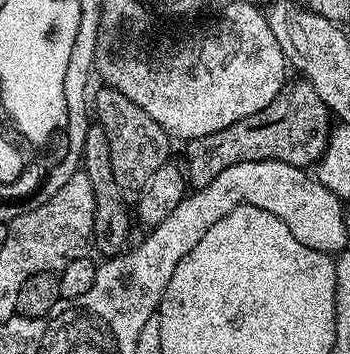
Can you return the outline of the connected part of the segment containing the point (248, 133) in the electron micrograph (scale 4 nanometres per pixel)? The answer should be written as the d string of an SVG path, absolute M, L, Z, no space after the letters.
M287 81L268 108L260 108L260 112L252 112L252 116L244 116L244 120L236 120L236 124L220 128L220 132L212 132L212 136L189 139L185 143L184 161L184 173L189 185L197 188L212 184L224 168L232 168L232 164L241 162L276 160L303 168L317 164L330 143L332 115L324 100L316 96L316 88L312 88L310 82L297 81Z

